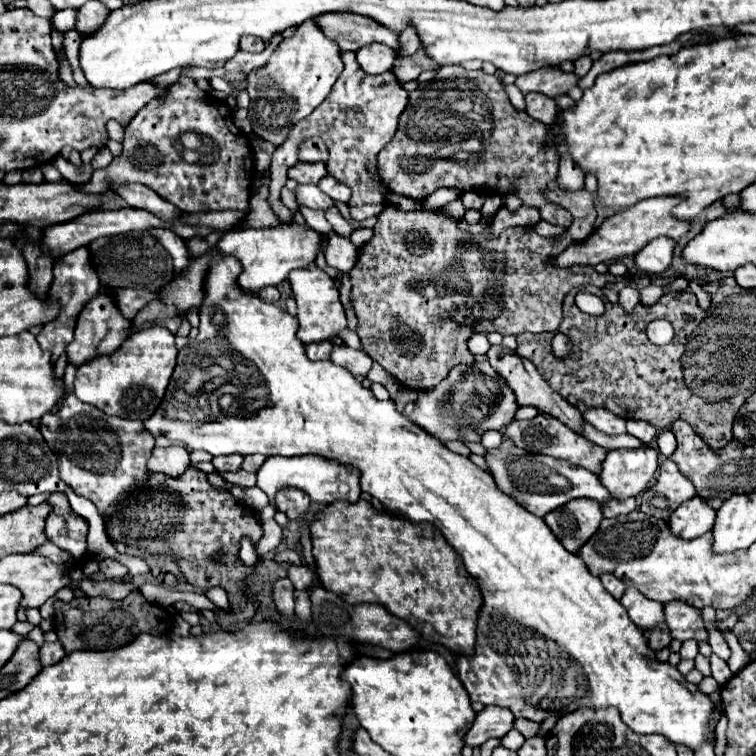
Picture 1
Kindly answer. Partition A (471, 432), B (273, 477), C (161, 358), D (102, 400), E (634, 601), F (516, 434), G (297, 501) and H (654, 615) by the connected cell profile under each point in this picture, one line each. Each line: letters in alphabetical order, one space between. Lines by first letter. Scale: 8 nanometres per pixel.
A
B
C D
E H
F
G

